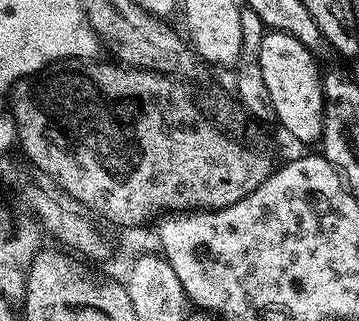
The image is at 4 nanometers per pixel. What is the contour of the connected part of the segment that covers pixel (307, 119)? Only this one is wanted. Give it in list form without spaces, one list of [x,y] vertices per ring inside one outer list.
[[[264,31],[261,42],[261,74],[269,90],[274,119],[295,140],[311,144],[323,134],[323,82],[312,49],[284,32]]]

